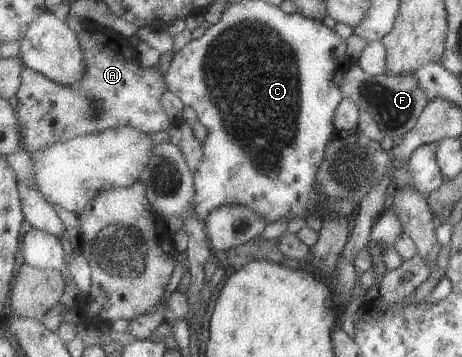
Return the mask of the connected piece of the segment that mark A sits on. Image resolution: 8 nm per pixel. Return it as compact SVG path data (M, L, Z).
M70 18L68 21L78 32L86 50L86 78L81 83L69 86L26 67L16 108L26 148L36 153L57 142L126 126L140 128L151 134L168 131L173 123L161 102L161 97L168 91L167 73L163 76L157 67L141 66L134 39L91 20Z

